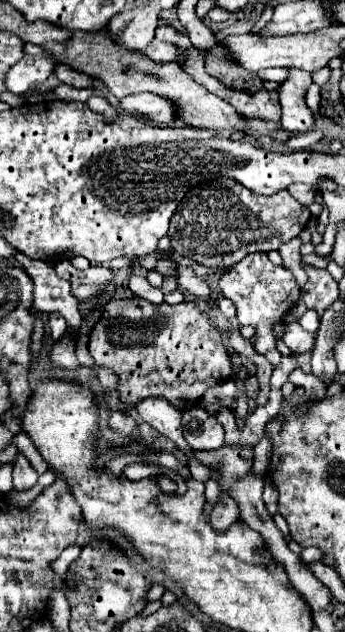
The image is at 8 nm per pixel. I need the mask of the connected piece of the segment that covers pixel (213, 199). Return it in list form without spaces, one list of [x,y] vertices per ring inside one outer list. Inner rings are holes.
[[[219,178],[211,180],[201,188],[191,190],[175,210],[169,226],[169,236],[171,236],[171,248],[203,266],[209,268],[229,268],[237,264],[239,260],[245,258],[245,254],[251,252],[271,252],[279,250],[281,244],[297,238],[301,230],[307,226],[311,220],[311,212],[307,206],[299,204],[289,192],[279,192],[273,196],[257,196],[251,194],[245,186],[241,186],[235,180],[229,178]]]

